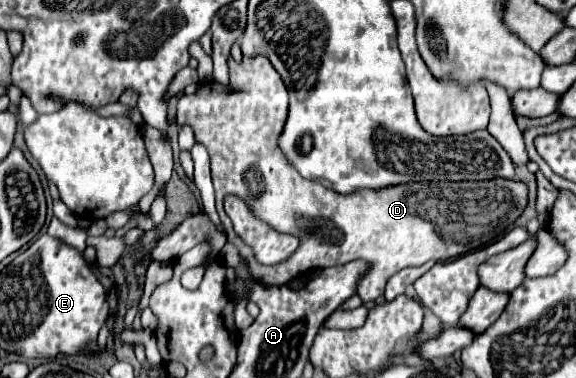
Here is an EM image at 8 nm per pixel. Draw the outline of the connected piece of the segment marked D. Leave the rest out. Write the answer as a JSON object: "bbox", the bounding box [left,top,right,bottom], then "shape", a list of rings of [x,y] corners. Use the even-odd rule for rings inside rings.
{"bbox":[177,57,529,303],"shape":[[[245,57],[243,63],[235,63],[233,59],[229,59],[229,71],[231,71],[231,85],[229,85],[229,89],[227,89],[227,87],[223,89],[223,85],[219,85],[219,83],[207,83],[207,85],[203,85],[197,93],[193,93],[193,95],[185,95],[185,93],[179,95],[179,99],[177,99],[177,123],[179,123],[179,125],[183,125],[183,123],[191,125],[193,131],[195,131],[195,141],[199,141],[199,143],[203,143],[203,145],[207,147],[209,157],[211,157],[211,177],[213,177],[213,187],[215,187],[217,213],[219,213],[221,223],[223,223],[223,227],[225,227],[227,241],[233,243],[233,245],[237,245],[239,255],[247,257],[249,275],[251,275],[255,281],[263,283],[263,285],[281,287],[281,285],[287,285],[289,281],[293,281],[295,277],[303,275],[303,273],[307,273],[307,271],[313,271],[315,267],[331,267],[331,265],[343,265],[343,263],[353,261],[353,259],[365,259],[365,261],[371,263],[371,269],[369,269],[369,273],[365,275],[365,279],[361,279],[357,293],[359,293],[359,297],[363,299],[363,303],[373,303],[373,301],[377,301],[377,299],[383,297],[383,291],[385,291],[385,285],[387,285],[389,277],[393,277],[395,273],[399,273],[399,271],[405,269],[405,267],[419,267],[419,265],[427,263],[429,259],[433,259],[433,261],[457,259],[457,257],[461,257],[461,255],[465,255],[465,253],[471,253],[471,251],[475,251],[475,249],[479,249],[479,247],[491,245],[491,241],[497,241],[499,237],[503,237],[503,235],[509,231],[509,227],[513,227],[513,223],[521,217],[521,213],[523,213],[523,209],[525,209],[525,205],[527,205],[527,193],[529,193],[529,191],[527,191],[527,185],[521,183],[521,181],[515,181],[515,179],[461,181],[461,183],[451,183],[451,181],[449,181],[449,183],[405,183],[405,185],[387,187],[387,189],[379,189],[379,191],[355,191],[355,193],[351,193],[351,195],[339,195],[337,191],[327,189],[327,187],[323,187],[321,183],[307,181],[307,179],[303,179],[303,177],[287,163],[287,159],[283,157],[281,149],[277,147],[277,137],[281,135],[279,131],[283,131],[283,123],[285,123],[285,119],[287,119],[287,89],[285,89],[285,85],[283,85],[279,73],[271,67],[271,63],[269,63],[267,57],[255,57],[255,59]],[[227,195],[237,195],[237,197],[241,197],[241,199],[251,207],[253,215],[257,215],[259,219],[263,219],[263,223],[267,223],[267,225],[273,227],[275,231],[289,233],[289,235],[297,235],[303,243],[299,245],[299,249],[295,251],[295,255],[293,255],[287,263],[281,263],[281,265],[275,265],[275,267],[263,267],[263,265],[259,265],[253,257],[249,257],[249,249],[245,249],[245,245],[241,243],[241,239],[237,237],[237,233],[231,229],[231,221],[229,221],[227,213],[221,213],[221,211],[223,211],[221,207],[223,207],[223,201],[225,201]]]}

